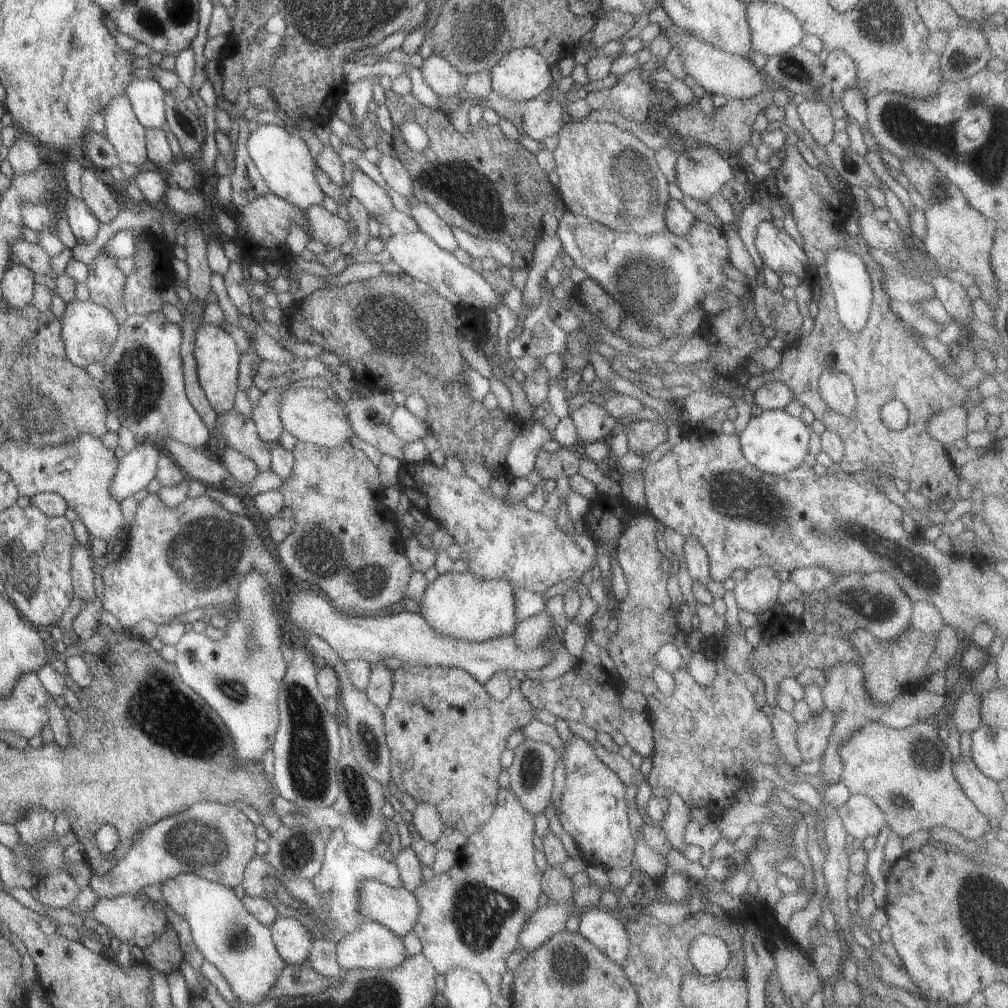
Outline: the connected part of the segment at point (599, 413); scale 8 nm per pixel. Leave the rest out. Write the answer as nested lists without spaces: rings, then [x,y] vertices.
[[[587,401],[580,408],[568,414],[582,445],[604,440],[617,429],[618,421],[611,418],[602,406]]]

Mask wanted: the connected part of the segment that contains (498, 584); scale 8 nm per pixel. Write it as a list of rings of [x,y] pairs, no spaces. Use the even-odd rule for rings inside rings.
[[[445,572],[423,590],[419,600],[419,616],[435,634],[467,642],[484,642],[512,634],[517,620],[513,614],[513,587],[507,580],[479,580],[469,572]]]

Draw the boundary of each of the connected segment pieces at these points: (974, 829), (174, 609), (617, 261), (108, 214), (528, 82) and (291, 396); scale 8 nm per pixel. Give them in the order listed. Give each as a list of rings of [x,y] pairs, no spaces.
[[[917,720],[902,729],[892,729],[878,721],[867,722],[857,729],[839,748],[842,762],[840,780],[850,795],[867,795],[883,811],[886,825],[893,835],[902,839],[917,830],[947,827],[970,841],[983,842],[990,836],[988,818],[975,808],[963,794],[952,773],[952,758],[945,742],[938,739],[937,724],[933,720]]]
[[[148,493],[133,516],[131,526],[125,535],[126,547],[113,563],[101,570],[101,607],[111,614],[121,628],[133,627],[139,620],[146,619],[153,624],[165,625],[172,618],[181,618],[192,609],[219,606],[227,610],[235,602],[235,592],[241,578],[252,570],[263,576],[267,584],[279,584],[281,572],[277,562],[262,543],[255,524],[246,514],[232,514],[219,504],[209,500],[205,494],[186,498],[176,506],[167,507],[156,494]]]
[[[564,211],[559,216],[558,224],[555,230],[555,236],[557,240],[560,242],[561,251],[569,256],[569,258],[573,261],[574,267],[577,269],[583,270],[585,272],[586,277],[591,278],[593,282],[599,284],[609,296],[611,296],[615,302],[623,308],[624,313],[628,316],[628,319],[637,318],[638,322],[645,322],[649,324],[653,330],[657,330],[657,332],[661,332],[663,338],[667,339],[672,337],[673,334],[679,331],[678,322],[683,317],[683,314],[697,306],[700,306],[701,302],[705,298],[705,296],[721,296],[723,293],[727,292],[723,287],[723,282],[725,282],[726,277],[723,274],[723,266],[727,265],[727,246],[724,240],[724,236],[720,229],[715,229],[713,226],[707,226],[705,222],[701,222],[701,220],[695,219],[695,222],[691,224],[691,228],[685,232],[685,234],[681,235],[673,235],[668,231],[660,232],[659,234],[651,234],[649,236],[643,236],[635,233],[629,232],[617,232],[617,230],[610,230],[605,226],[599,225],[597,222],[593,222],[584,218],[583,216],[571,213],[570,211]]]
[[[83,168],[79,184],[80,198],[99,223],[110,222],[117,216],[120,210],[117,208],[114,188],[103,184],[93,170]]]
[[[530,47],[511,50],[489,74],[490,91],[515,101],[530,100],[553,85],[551,67]]]
[[[313,387],[283,390],[279,396],[279,421],[283,431],[287,431],[297,441],[315,444],[319,447],[335,448],[349,443],[353,436],[344,408],[338,400],[331,400],[320,389]]]

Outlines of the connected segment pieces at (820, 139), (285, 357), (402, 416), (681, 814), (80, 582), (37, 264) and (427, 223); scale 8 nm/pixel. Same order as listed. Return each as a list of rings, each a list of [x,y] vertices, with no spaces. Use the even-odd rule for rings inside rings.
[[[802,97],[797,100],[797,116],[819,146],[832,141],[834,120],[830,109],[829,105],[817,99]]]
[[[239,314],[237,326],[248,335],[251,348],[257,354],[259,360],[277,363],[293,360],[293,355],[279,346],[278,342],[275,342],[271,336],[267,336],[251,315]]]
[[[397,405],[387,422],[390,434],[401,442],[411,443],[427,435],[427,424],[423,419],[415,418],[404,405]]]
[[[666,792],[665,798],[668,807],[661,817],[659,827],[664,832],[671,848],[681,852],[686,844],[683,840],[683,834],[685,825],[690,821],[690,808],[674,792]]]
[[[74,541],[71,546],[71,559],[69,566],[70,584],[72,594],[83,603],[92,602],[96,596],[93,589],[93,568],[95,564],[88,552],[87,545]]]
[[[13,240],[9,244],[9,260],[12,265],[22,265],[32,274],[43,274],[51,279],[56,276],[49,266],[50,257],[39,248],[35,243],[27,242],[26,240]]]
[[[408,198],[409,214],[420,232],[423,232],[443,252],[452,253],[458,247],[450,227],[423,202]]]

